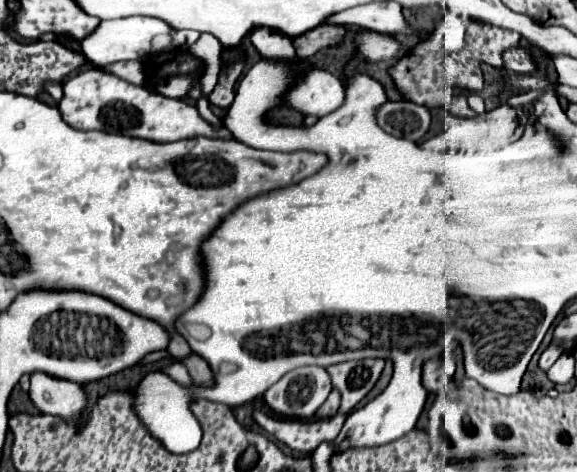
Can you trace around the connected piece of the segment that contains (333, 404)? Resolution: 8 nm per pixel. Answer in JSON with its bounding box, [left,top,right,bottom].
[317,390,341,418]

